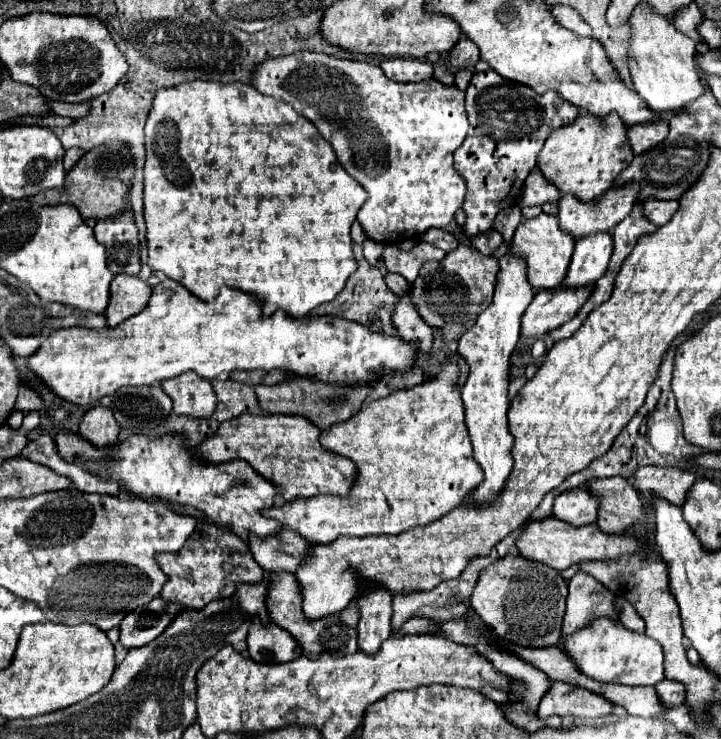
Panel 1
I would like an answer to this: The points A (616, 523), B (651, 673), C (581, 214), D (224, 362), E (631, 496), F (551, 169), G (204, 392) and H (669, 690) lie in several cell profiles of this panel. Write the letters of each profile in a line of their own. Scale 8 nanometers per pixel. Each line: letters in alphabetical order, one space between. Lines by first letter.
A E
B
C
D
F
G
H

